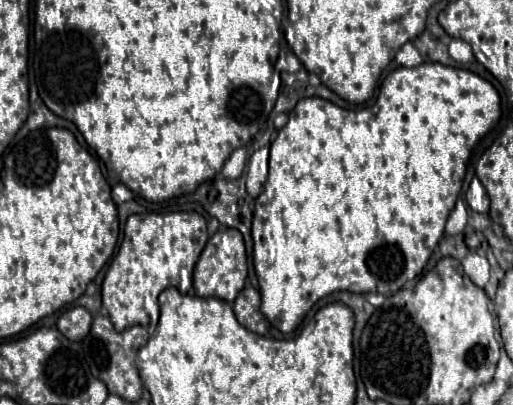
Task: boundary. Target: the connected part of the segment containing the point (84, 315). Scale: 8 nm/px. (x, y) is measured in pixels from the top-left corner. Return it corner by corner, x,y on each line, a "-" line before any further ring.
82,306
68,308
58,320
58,330
66,338
72,338
76,342
86,338
86,334
90,332
90,326
92,326
92,314

